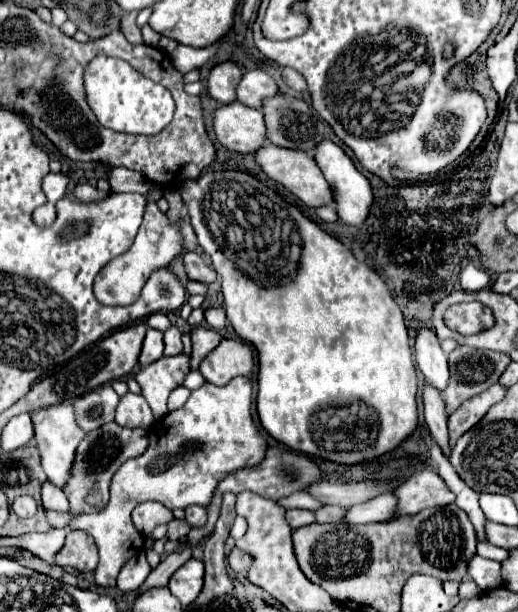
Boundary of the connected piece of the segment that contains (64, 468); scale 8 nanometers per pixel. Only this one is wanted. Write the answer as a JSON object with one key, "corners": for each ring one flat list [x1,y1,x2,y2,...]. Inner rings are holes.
{"corners":[[60,403,60,405,52,405,46,409,38,409,32,413,32,421,34,421,34,429,36,429,36,445,40,449,40,457,42,457,42,467,48,475,48,479,58,487,64,489,64,485,70,479,70,471,72,471,72,461,76,455,76,449,80,445,80,441,84,439,84,431,80,429,80,425,76,423,76,415,74,415,74,407,70,403]]}

